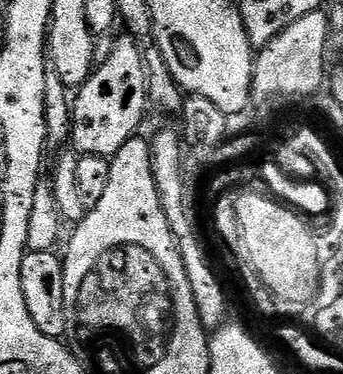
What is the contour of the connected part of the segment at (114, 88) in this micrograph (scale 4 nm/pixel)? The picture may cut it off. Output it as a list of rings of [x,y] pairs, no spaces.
[[[124,34],[121,35],[122,38],[117,42],[112,48],[112,53],[105,58],[104,61],[99,61],[98,67],[93,71],[92,75],[89,76],[86,83],[79,85],[77,94],[75,93],[74,99],[71,101],[72,105],[72,134],[70,137],[70,144],[77,153],[86,156],[103,156],[105,158],[111,158],[118,150],[122,150],[122,146],[126,141],[133,139],[134,132],[132,132],[132,124],[140,124],[144,120],[144,111],[149,111],[150,101],[148,98],[148,79],[146,78],[146,70],[144,69],[144,54],[140,51],[139,46],[137,46],[136,41],[132,39],[131,36]]]

